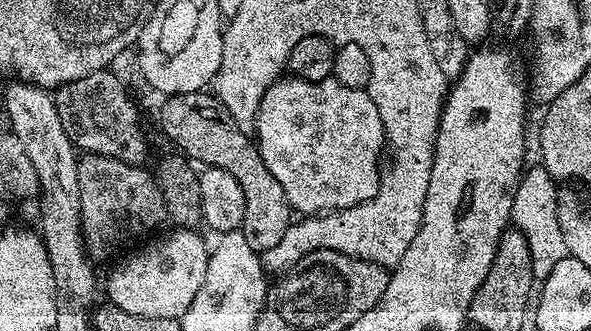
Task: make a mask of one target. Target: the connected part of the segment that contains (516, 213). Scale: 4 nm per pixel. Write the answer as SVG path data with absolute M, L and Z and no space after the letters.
M541 165L527 166L523 170L521 179L518 180L518 188L512 201L510 218L513 226L528 241L528 253L532 259L532 273L535 280L541 281L556 269L556 264L561 259L567 258L568 252L564 245L564 233L560 233L560 221L558 220L558 204L560 196L556 188L555 180L550 178L548 169Z

